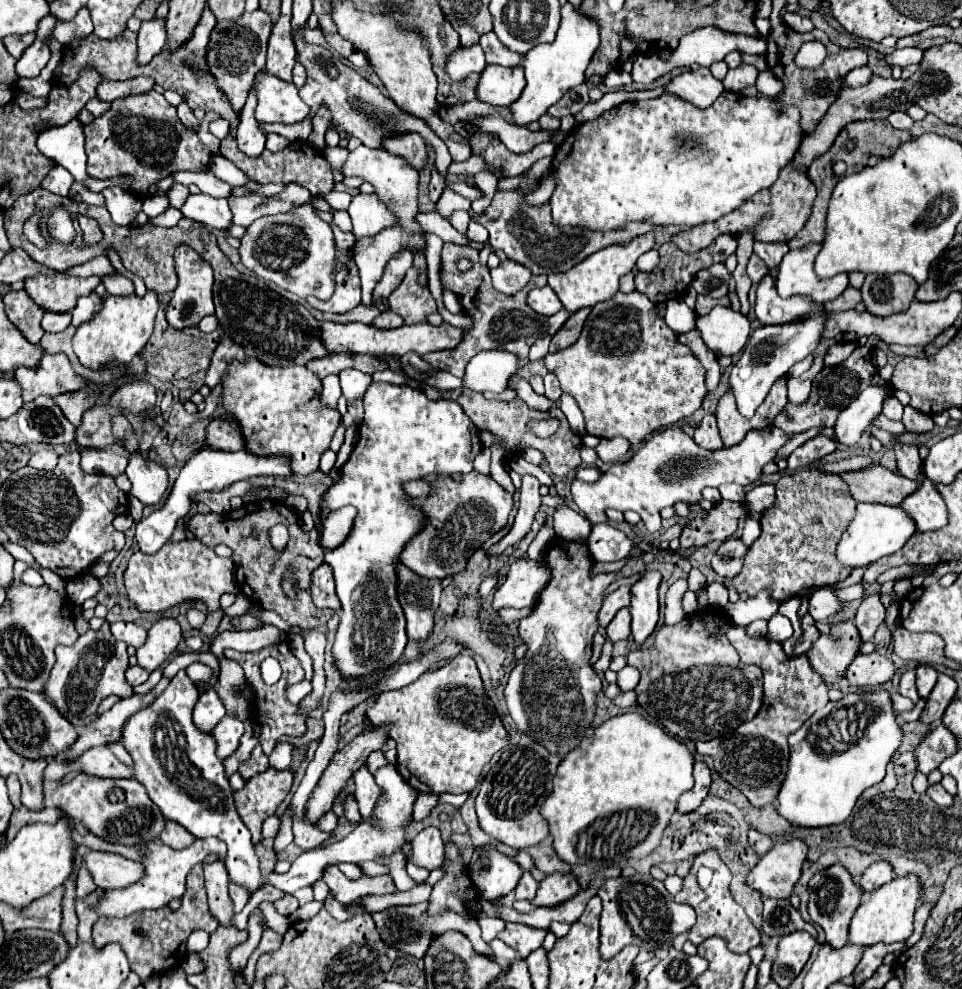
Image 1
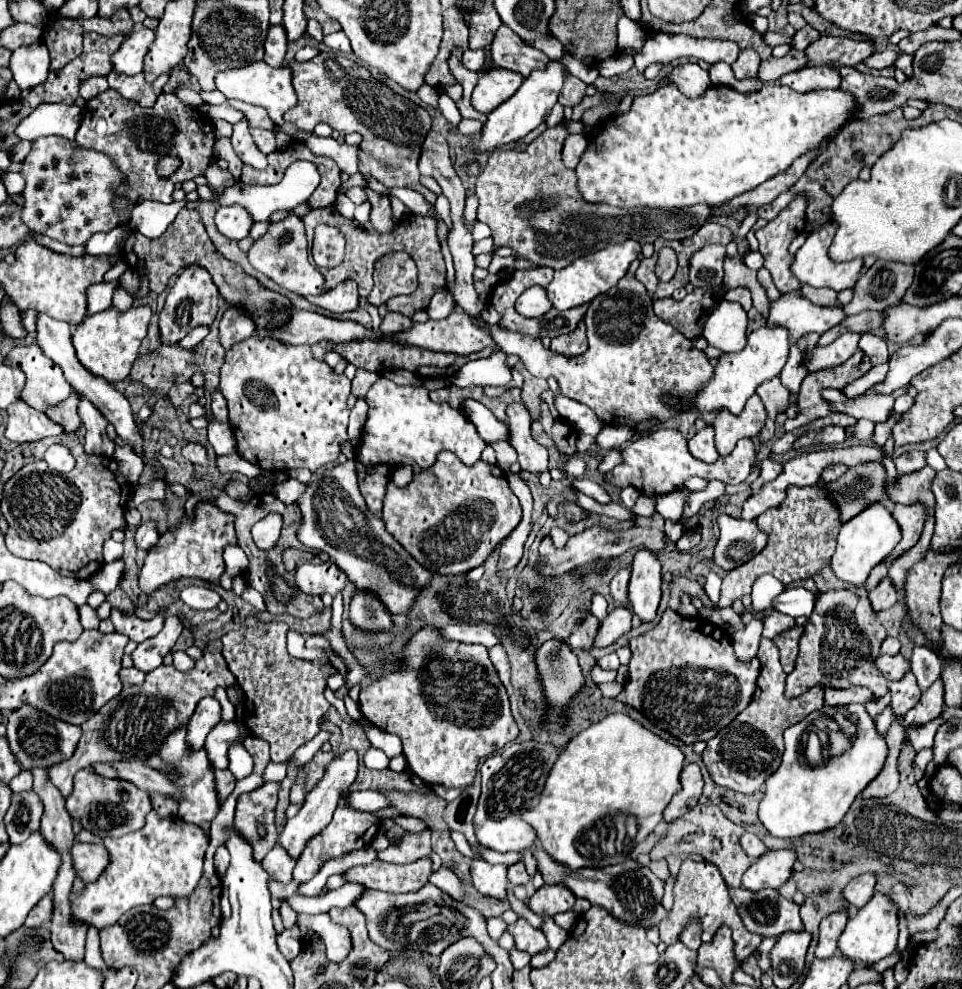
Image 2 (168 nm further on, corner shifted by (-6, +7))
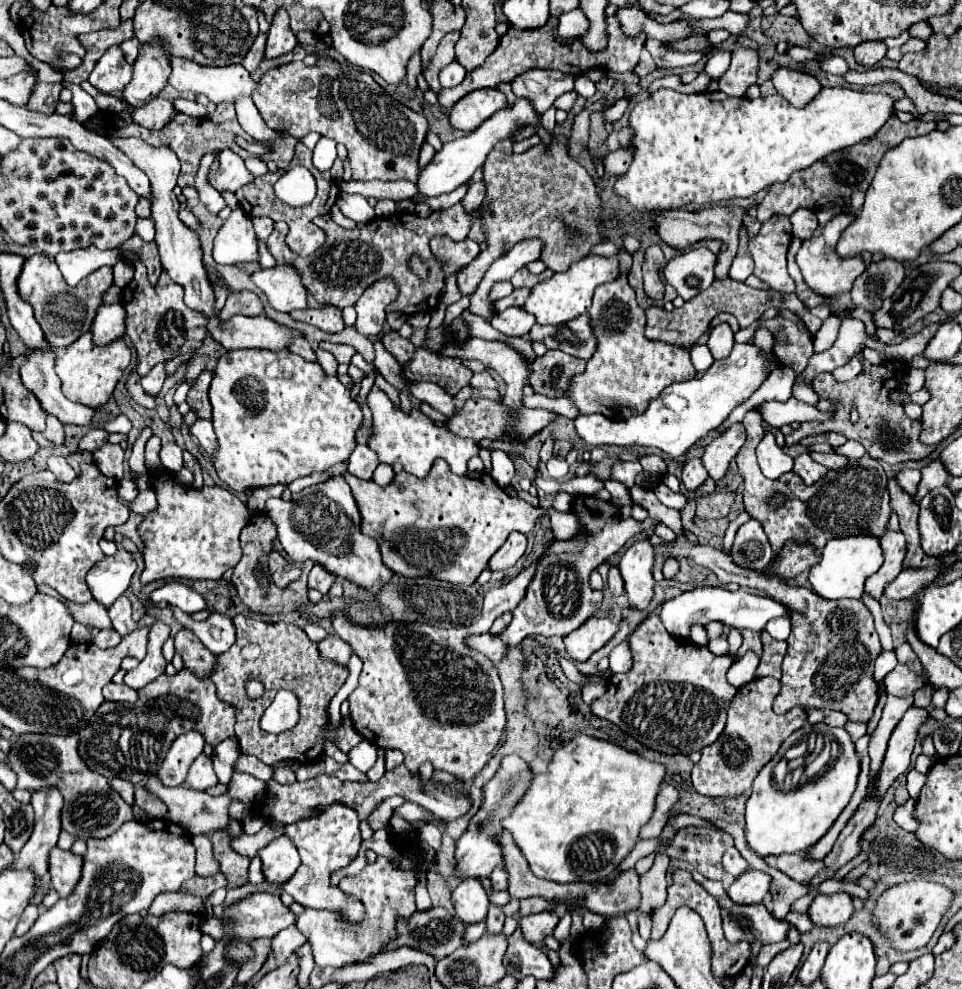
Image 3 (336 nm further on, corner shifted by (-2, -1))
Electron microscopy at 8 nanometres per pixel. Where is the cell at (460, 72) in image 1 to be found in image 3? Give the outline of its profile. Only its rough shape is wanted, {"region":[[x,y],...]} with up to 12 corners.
{"region":[[458,62],[440,70],[440,86],[454,88],[466,76]]}

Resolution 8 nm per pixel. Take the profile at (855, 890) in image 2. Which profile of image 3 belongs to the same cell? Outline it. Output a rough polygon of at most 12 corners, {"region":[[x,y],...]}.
{"region":[[846,892],[820,894],[808,908],[816,926],[848,922],[854,906]]}

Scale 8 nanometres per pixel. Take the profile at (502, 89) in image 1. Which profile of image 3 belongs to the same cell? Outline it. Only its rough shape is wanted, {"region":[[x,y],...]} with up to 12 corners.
{"region":[[494,88],[458,100],[448,120],[454,130],[472,132],[498,110],[506,96]]}

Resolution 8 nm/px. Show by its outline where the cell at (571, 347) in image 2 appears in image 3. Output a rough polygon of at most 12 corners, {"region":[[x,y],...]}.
{"region":[[560,350],[534,360],[528,384],[562,398],[586,362]]}

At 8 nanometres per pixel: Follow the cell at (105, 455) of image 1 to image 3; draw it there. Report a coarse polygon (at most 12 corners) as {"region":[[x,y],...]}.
{"region":[[26,348],[22,384],[46,414],[88,426],[94,410],[62,394],[58,352]]}

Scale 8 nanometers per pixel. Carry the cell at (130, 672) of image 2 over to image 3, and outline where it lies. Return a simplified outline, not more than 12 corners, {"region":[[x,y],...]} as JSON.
{"region":[[106,684],[102,694],[110,702],[136,702],[136,690],[126,684]]}

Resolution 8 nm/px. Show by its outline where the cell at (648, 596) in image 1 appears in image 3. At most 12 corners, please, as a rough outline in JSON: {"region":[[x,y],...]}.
{"region":[[630,544],[618,564],[630,604],[644,610],[654,594],[654,548]]}

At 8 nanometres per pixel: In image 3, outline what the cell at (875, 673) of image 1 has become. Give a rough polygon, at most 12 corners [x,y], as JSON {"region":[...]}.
{"region":[[898,664],[884,678],[888,694],[912,696],[928,676]]}

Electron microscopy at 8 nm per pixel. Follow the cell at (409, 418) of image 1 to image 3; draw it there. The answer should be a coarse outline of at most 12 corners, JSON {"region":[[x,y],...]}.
{"region":[[378,386],[368,446],[384,464],[424,478],[442,458],[464,474],[478,444],[406,416]]}

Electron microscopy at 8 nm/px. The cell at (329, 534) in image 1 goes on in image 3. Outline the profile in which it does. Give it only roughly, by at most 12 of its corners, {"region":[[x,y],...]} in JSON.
{"region":[[342,476],[264,512],[294,562],[376,594],[392,578]]}

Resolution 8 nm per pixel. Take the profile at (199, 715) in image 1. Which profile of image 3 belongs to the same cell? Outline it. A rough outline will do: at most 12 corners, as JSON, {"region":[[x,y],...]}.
{"region":[[202,734],[176,738],[160,770],[162,786],[180,786],[202,754]]}

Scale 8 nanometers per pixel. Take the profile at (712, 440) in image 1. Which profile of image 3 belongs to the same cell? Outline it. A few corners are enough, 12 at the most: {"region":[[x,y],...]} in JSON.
{"region":[[700,458],[684,464],[680,482],[688,492],[696,492],[708,478]]}

